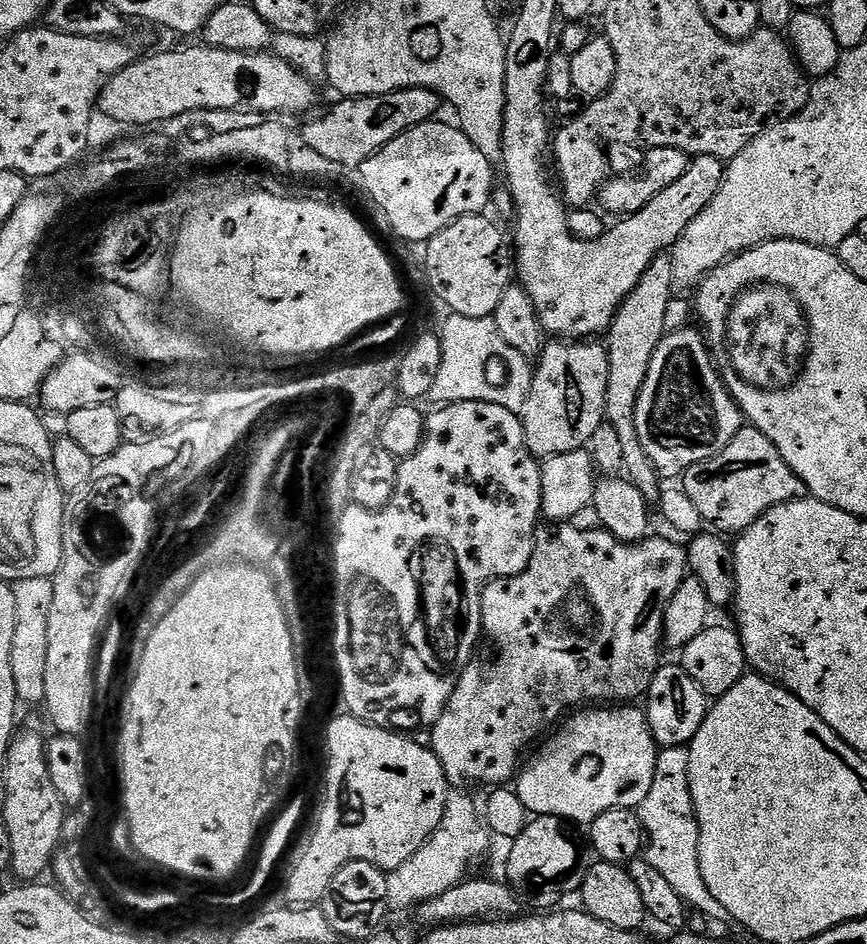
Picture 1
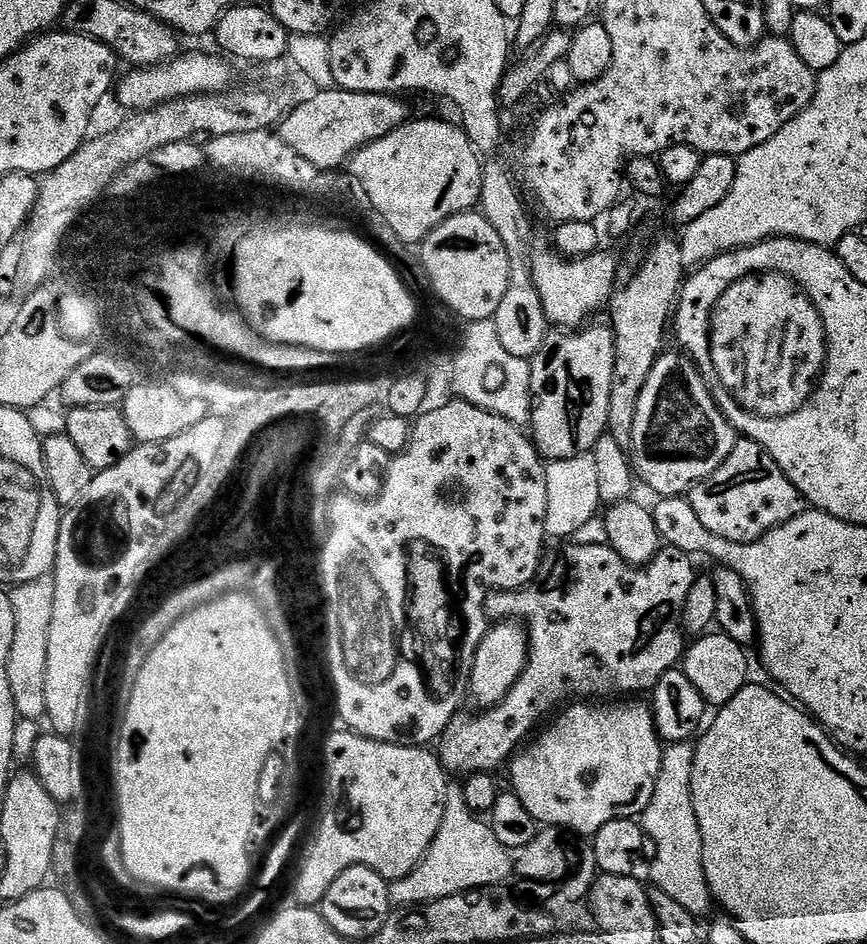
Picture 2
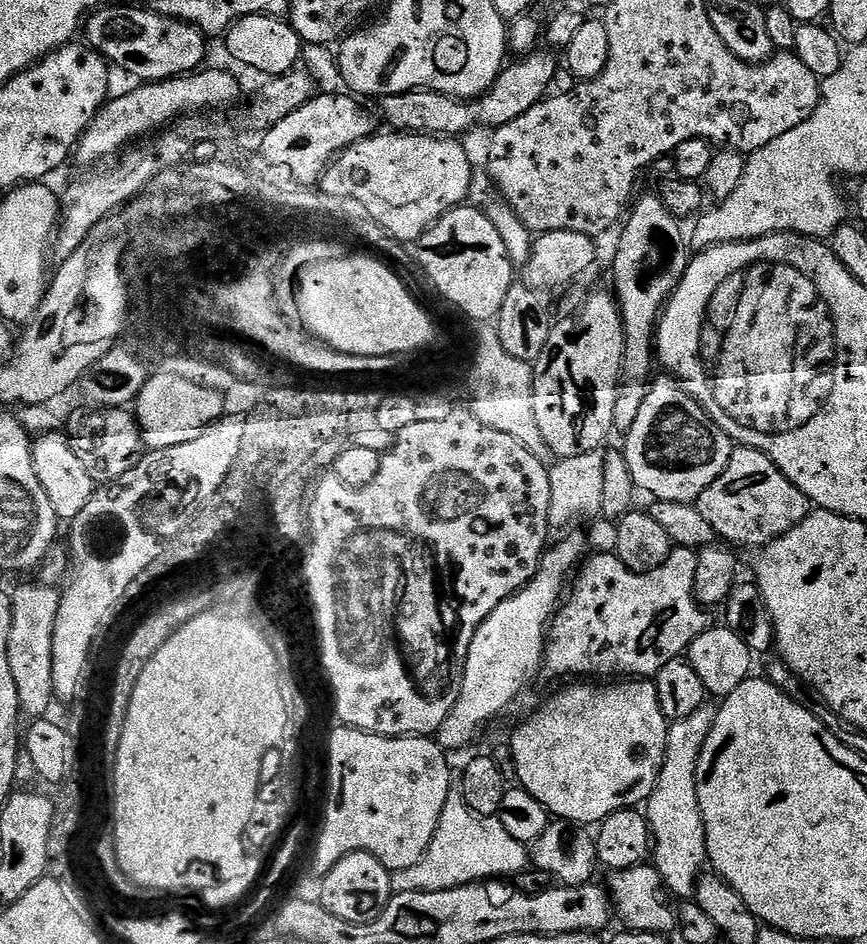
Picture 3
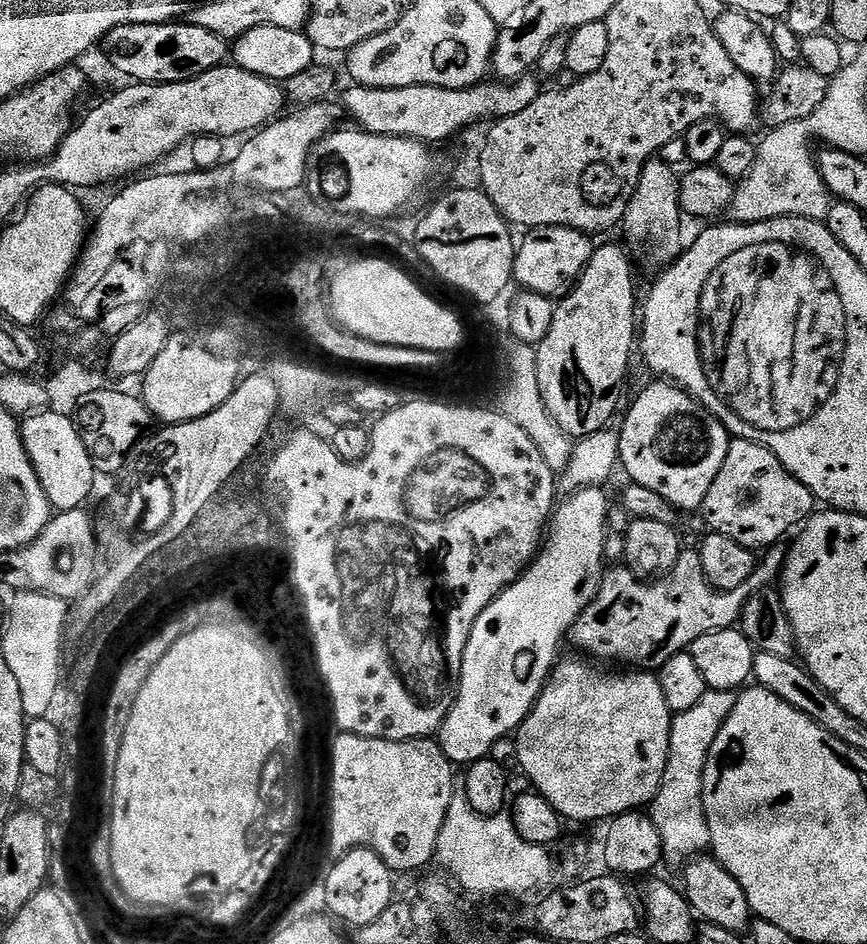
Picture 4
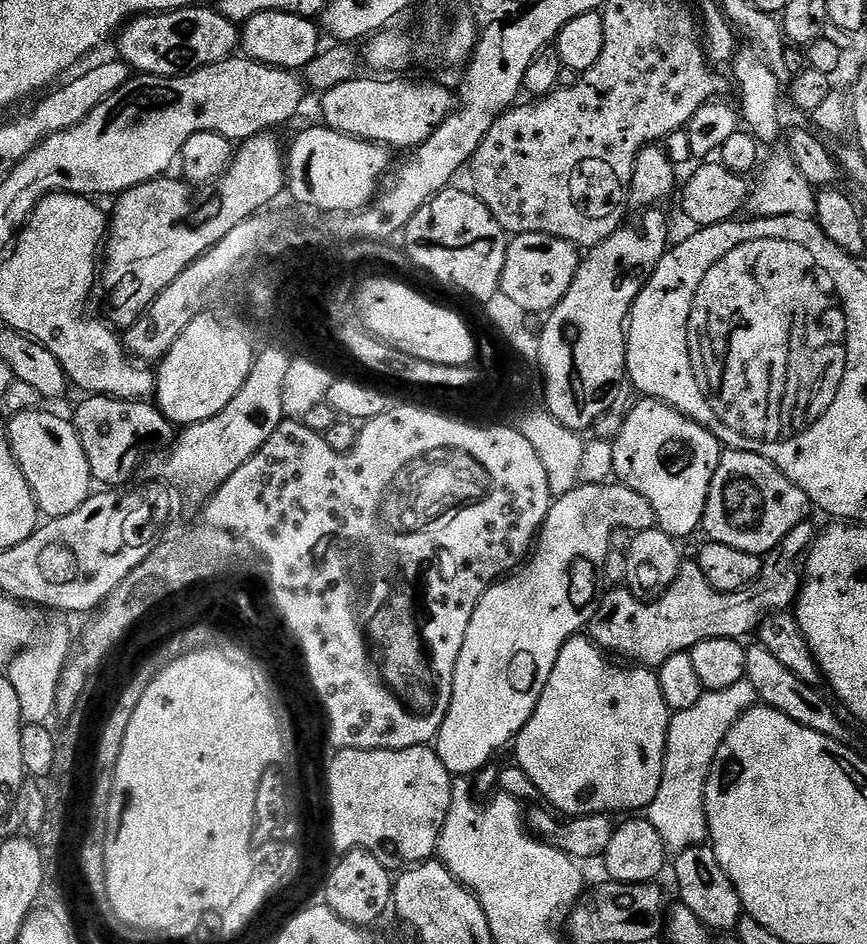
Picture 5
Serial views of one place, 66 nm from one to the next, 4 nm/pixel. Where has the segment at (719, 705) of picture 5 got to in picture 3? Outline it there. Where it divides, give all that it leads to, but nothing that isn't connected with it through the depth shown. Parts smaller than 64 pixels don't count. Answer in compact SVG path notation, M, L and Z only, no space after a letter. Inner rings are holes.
M712 706L694 710L690 718L671 721L662 770L658 774L652 796L646 802L648 827L654 841L654 867L669 893L673 897L681 896L684 902L695 897L708 858L704 823L698 806L696 775L702 746L715 721L716 708Z

